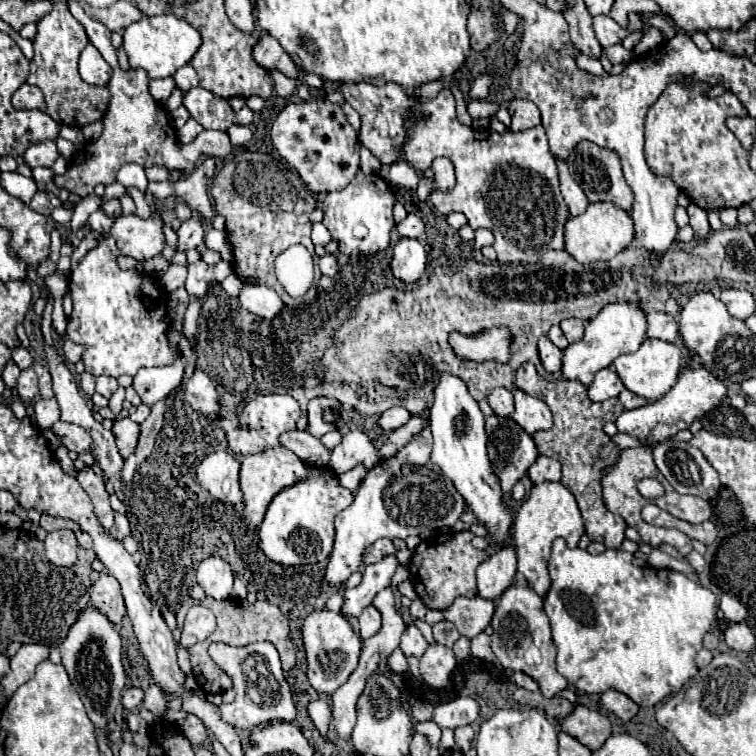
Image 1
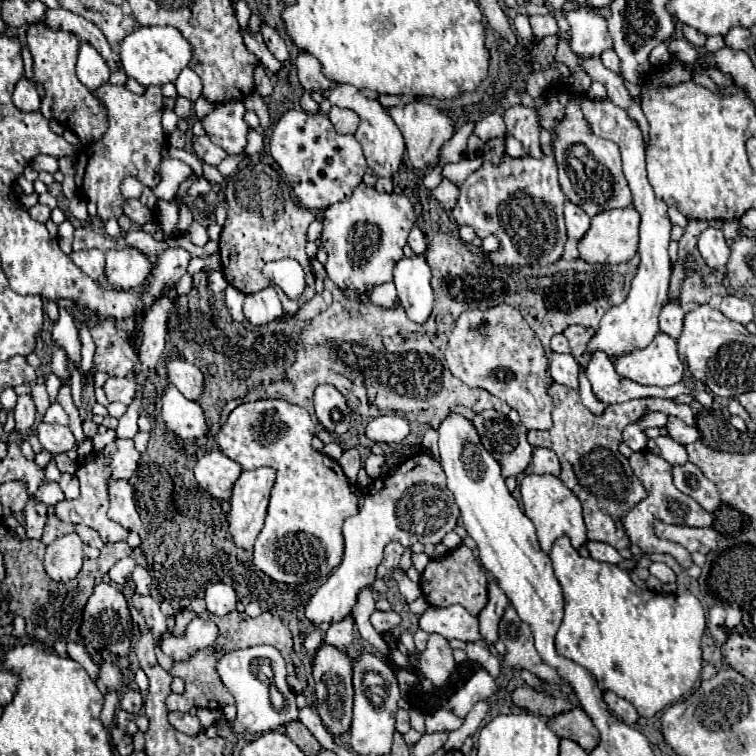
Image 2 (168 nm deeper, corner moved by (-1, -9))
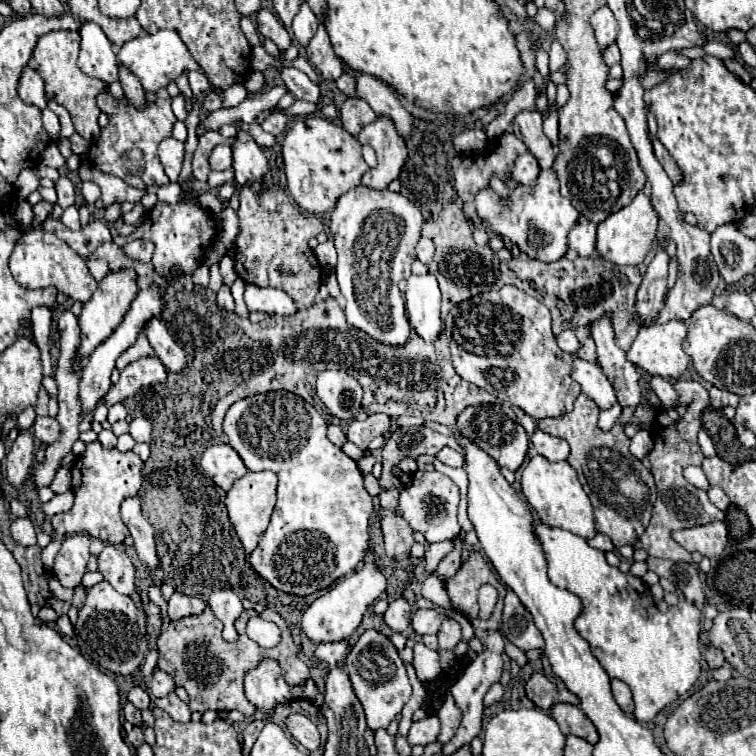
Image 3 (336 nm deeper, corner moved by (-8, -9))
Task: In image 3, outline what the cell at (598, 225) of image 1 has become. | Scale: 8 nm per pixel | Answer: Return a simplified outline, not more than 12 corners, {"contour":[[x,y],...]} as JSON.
{"contour":[[639,192],[597,226],[597,252],[613,264],[641,264],[657,214]]}

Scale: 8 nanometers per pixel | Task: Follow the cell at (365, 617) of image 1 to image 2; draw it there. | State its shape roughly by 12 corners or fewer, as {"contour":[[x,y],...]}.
{"contour":[[394,610],[372,614],[370,622],[378,632],[400,626],[402,618]]}

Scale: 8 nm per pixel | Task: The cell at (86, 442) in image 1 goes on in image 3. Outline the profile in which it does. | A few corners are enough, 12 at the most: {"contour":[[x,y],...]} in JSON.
{"contour":[[37,416],[33,436],[45,444],[59,438],[61,426],[51,416]]}

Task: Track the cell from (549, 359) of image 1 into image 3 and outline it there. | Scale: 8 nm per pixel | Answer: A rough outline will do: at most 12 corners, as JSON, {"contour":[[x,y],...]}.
{"contour":[[575,356],[571,378],[599,408],[617,402],[597,364]]}

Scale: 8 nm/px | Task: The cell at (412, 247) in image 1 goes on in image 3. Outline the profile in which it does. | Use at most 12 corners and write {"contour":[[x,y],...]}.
{"contour":[[431,272],[407,278],[405,306],[427,342],[443,328],[441,290]]}

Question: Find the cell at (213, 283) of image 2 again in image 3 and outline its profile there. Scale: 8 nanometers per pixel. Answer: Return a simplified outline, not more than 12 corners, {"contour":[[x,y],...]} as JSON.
{"contour":[[223,284],[217,292],[217,304],[233,312],[235,304],[229,288]]}

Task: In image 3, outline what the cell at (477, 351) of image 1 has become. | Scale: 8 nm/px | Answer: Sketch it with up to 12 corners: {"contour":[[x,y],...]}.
{"contour":[[513,286],[447,314],[455,372],[535,420],[581,386]]}

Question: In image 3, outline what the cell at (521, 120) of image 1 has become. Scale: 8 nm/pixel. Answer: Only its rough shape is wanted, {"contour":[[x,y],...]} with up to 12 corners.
{"contour":[[523,110],[513,120],[541,168],[551,168],[555,152],[543,134],[543,116]]}

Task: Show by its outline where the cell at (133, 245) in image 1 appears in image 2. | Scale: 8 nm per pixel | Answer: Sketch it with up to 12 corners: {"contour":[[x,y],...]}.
{"contour":[[134,248],[106,252],[114,290],[146,282],[152,262]]}

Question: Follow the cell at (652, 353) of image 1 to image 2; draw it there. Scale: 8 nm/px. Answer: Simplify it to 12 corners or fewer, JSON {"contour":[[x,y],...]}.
{"contour":[[658,332],[616,372],[646,386],[672,386],[684,364],[676,340]]}

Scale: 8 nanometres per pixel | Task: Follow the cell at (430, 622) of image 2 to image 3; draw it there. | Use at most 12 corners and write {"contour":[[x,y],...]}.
{"contour":[[417,610],[411,626],[419,636],[437,634],[445,618],[435,610]]}

